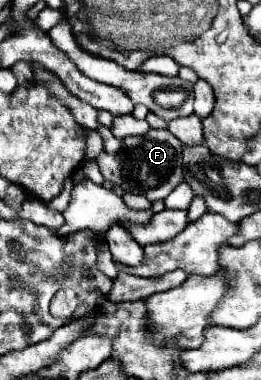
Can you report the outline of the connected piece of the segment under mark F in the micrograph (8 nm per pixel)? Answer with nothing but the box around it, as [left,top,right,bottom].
[96,128,184,202]

